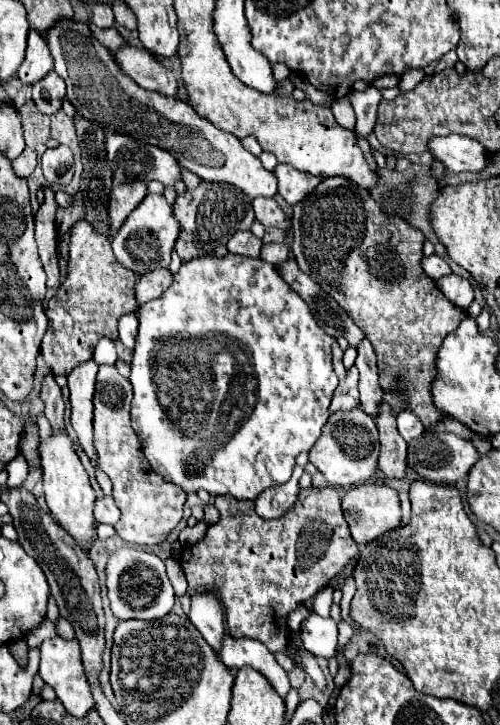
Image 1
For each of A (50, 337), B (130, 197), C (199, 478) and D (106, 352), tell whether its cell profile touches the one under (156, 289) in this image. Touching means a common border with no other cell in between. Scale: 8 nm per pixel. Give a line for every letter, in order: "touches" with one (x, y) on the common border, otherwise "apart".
A: touches (134, 292)
B: apart
C: touches (161, 295)
D: apart

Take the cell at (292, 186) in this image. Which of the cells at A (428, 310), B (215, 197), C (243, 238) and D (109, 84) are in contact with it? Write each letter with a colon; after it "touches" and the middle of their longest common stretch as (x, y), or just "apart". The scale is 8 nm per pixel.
A: touches (309, 193)
B: apart
C: apart
D: touches (277, 181)

